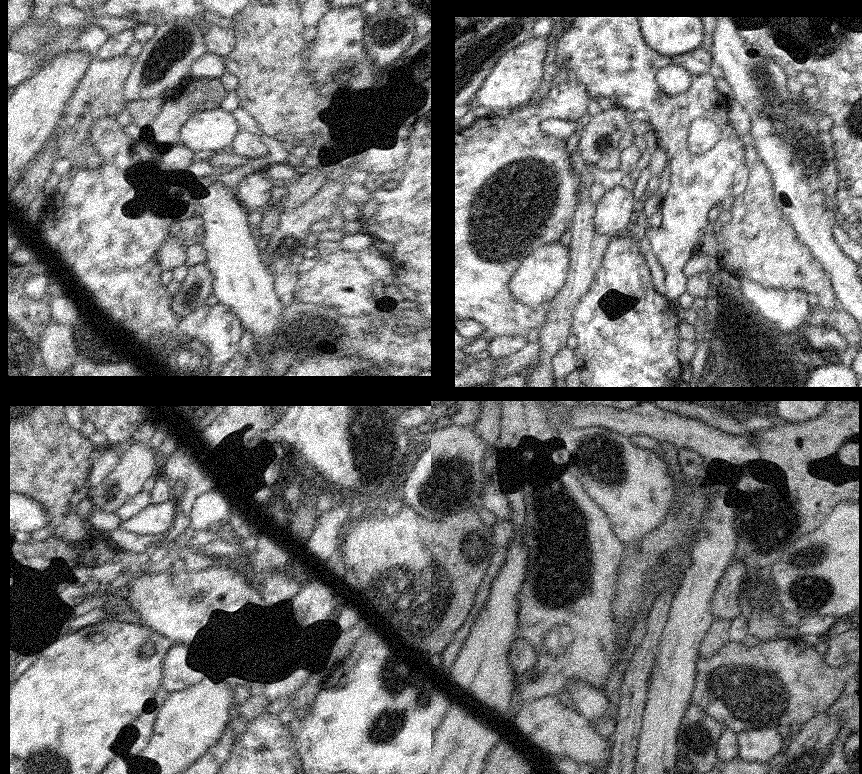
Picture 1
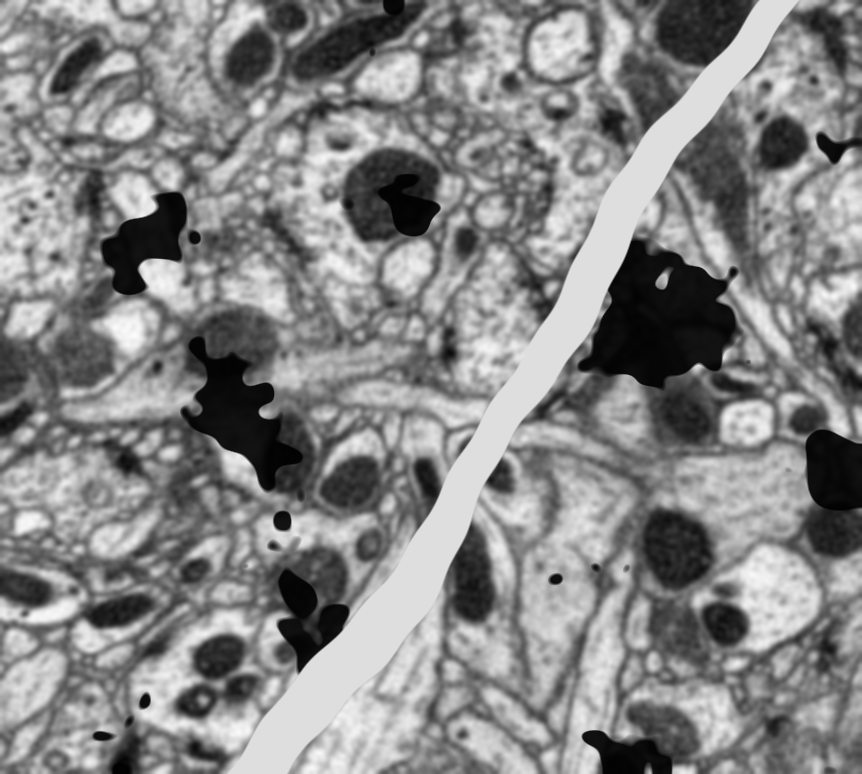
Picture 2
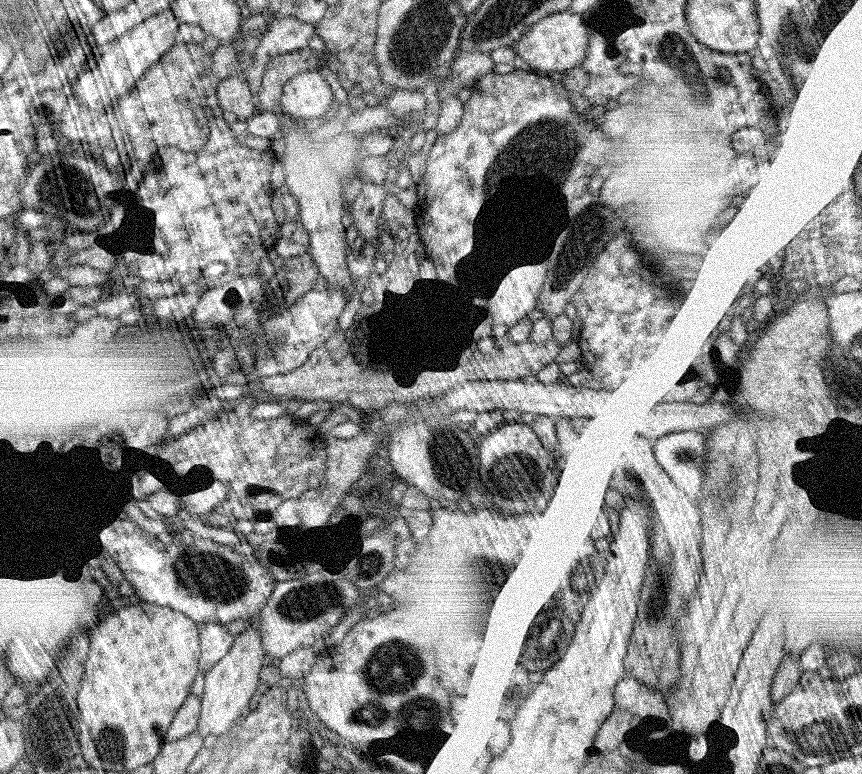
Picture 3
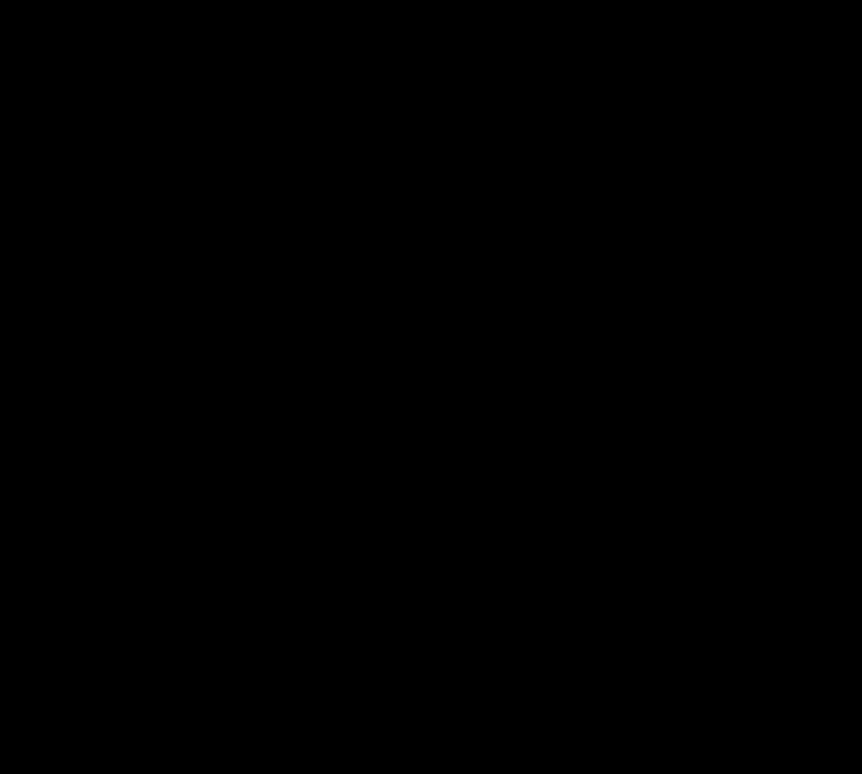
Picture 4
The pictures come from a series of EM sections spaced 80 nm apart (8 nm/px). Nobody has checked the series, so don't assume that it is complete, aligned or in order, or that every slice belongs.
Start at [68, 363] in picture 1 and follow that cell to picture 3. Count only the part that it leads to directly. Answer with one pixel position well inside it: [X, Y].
[96, 333]

